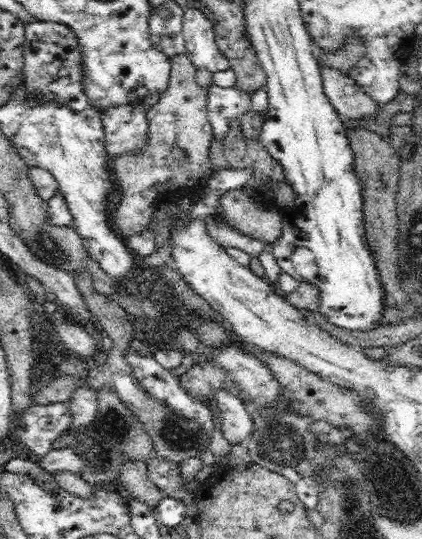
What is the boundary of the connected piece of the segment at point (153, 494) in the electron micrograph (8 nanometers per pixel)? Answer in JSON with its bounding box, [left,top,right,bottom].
[118,458,168,511]

